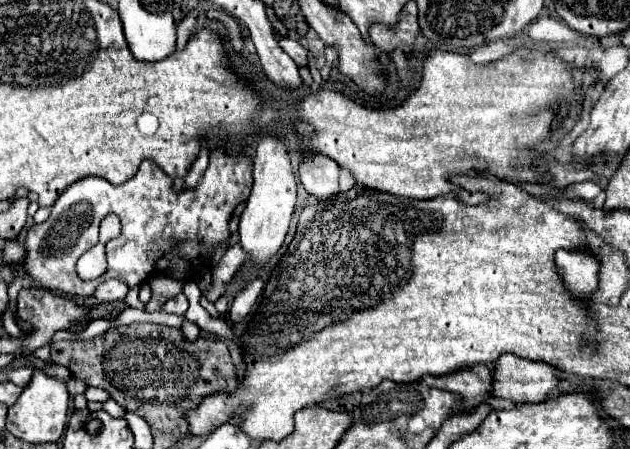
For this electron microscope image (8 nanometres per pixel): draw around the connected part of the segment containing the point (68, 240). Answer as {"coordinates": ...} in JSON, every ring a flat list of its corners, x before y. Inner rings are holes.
{"coordinates":[[217,149,217,151,211,151,209,167,207,167,203,179,197,183,195,189,173,191,171,185,173,185,171,179,153,161,143,161,137,175,133,179,129,179,127,183,117,185,117,187,109,185,107,181,105,183,71,183,57,197,57,201,53,203,49,219,43,221,41,225,33,225,29,229,29,233,27,233,27,253,25,253,25,275,35,281,35,287,61,291,61,293,67,293,67,295,89,297,89,295,95,293,101,279,107,281,107,279,119,277,129,287,143,283,143,279,165,271,167,265,169,265,171,255,187,255,191,275,199,273,205,259,229,239,227,223,231,219,233,209,249,197,249,191,251,191,251,185,253,185,251,163,249,163,247,157,227,157,221,149],[109,213,115,213,121,219,121,235,117,239,107,241,107,245,105,245,107,263,109,263,107,273,101,279,95,279,95,281,81,281,75,273,75,263,87,249,97,245,99,223]]}

